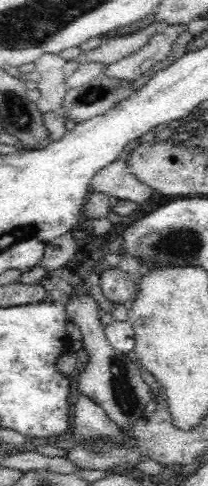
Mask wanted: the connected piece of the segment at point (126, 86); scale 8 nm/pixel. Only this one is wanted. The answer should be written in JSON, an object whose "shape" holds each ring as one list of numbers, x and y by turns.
{"shape":[[104,73,82,86,71,87,61,111,66,111,76,122,82,122,131,99,138,92,134,88,136,80,122,80]]}

